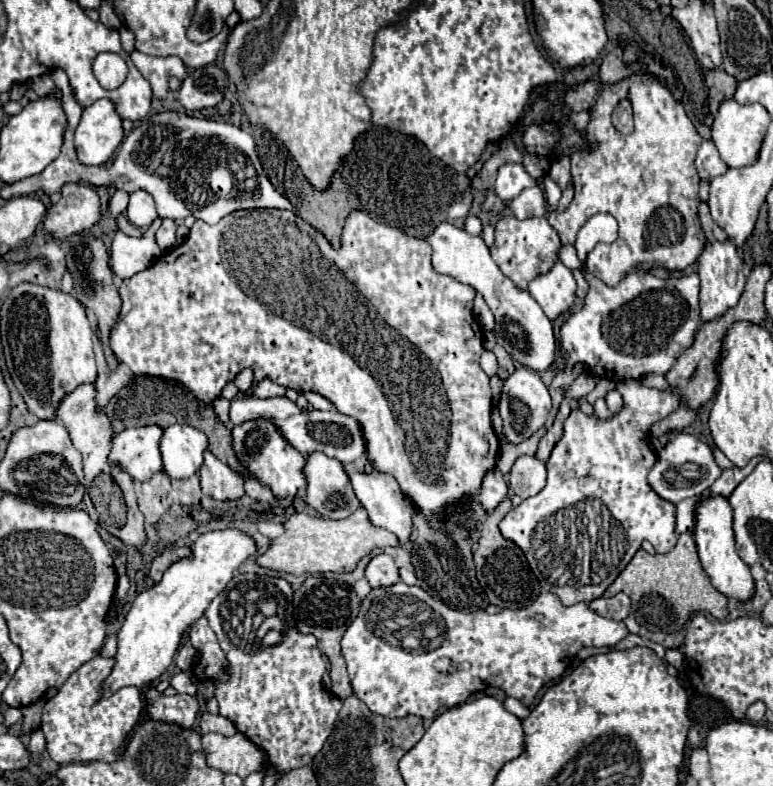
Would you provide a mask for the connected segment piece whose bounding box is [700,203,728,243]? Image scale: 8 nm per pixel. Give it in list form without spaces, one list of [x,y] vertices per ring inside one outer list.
[[[700,203],[700,223],[702,223],[702,229],[704,229],[704,235],[706,235],[706,241],[708,243],[714,243],[714,241],[726,241],[726,233],[712,221],[710,217],[710,211],[708,211],[708,205],[706,203]]]

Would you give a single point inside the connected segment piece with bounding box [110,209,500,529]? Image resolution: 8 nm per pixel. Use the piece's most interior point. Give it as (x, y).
(261, 289)

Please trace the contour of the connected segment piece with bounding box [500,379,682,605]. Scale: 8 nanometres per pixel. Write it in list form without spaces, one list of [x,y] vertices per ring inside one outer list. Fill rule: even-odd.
[[[626,379],[618,383],[618,391],[622,393],[624,407],[614,413],[612,419],[584,415],[580,409],[574,409],[568,415],[564,421],[564,433],[554,445],[546,463],[546,487],[538,495],[524,499],[518,507],[512,507],[510,513],[500,521],[502,535],[524,551],[530,569],[542,583],[542,591],[558,595],[566,605],[574,605],[578,601],[590,603],[592,599],[602,597],[606,587],[630,563],[642,541],[652,541],[656,553],[668,553],[678,541],[674,531],[676,507],[674,503],[662,499],[648,485],[646,477],[656,463],[656,451],[650,445],[650,427],[680,407],[680,395],[672,389],[660,391],[644,387],[638,379]]]

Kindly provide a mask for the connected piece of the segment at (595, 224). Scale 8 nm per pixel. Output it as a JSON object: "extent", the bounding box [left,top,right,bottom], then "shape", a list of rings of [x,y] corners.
{"extent":[576,213,618,263],"shape":[[[608,213],[592,215],[578,231],[576,251],[578,251],[580,261],[584,263],[584,257],[594,249],[594,245],[598,241],[602,241],[602,237],[616,237],[616,233],[618,233],[618,225],[612,215],[608,215]]]}

